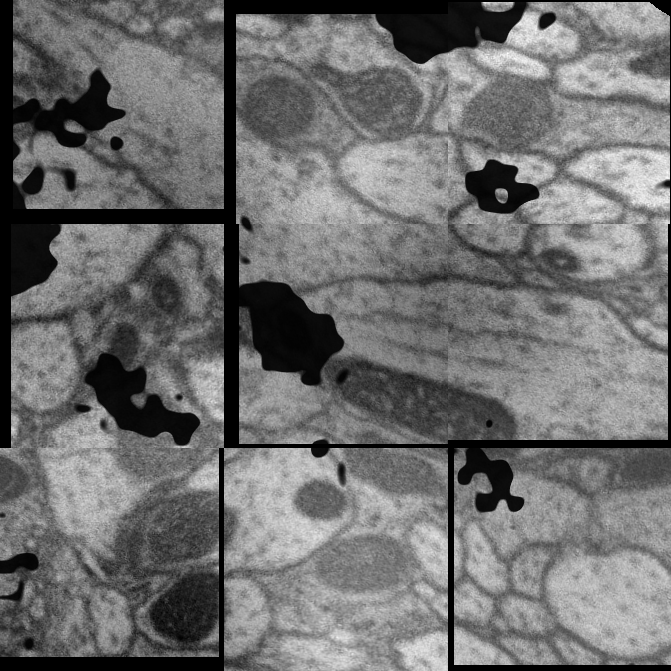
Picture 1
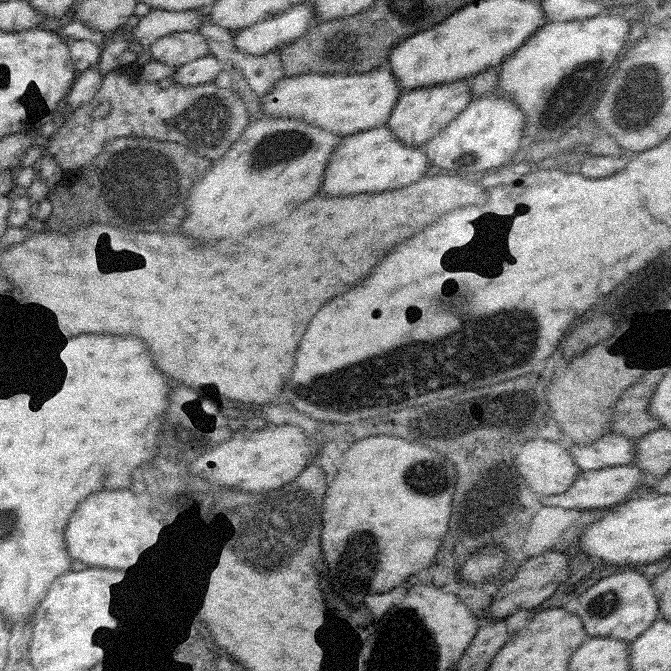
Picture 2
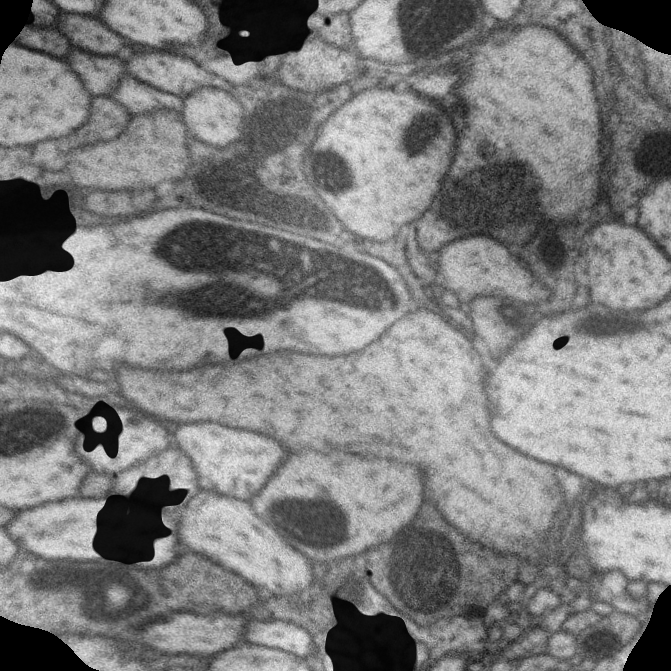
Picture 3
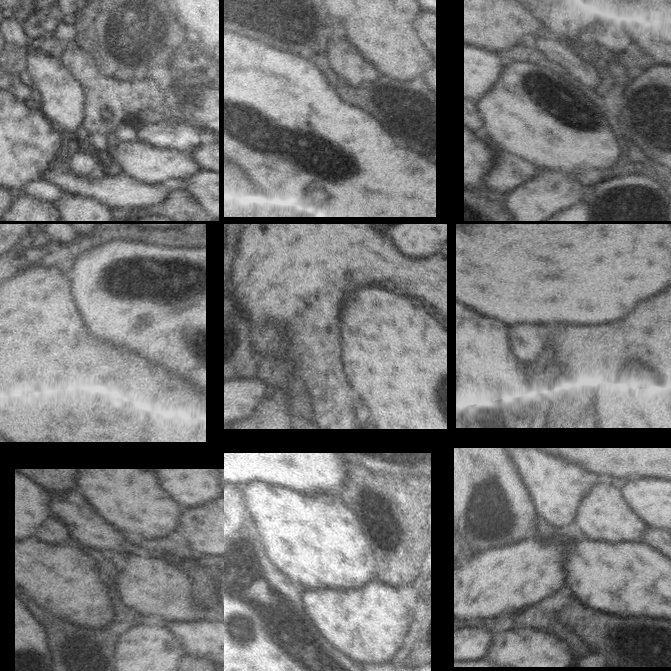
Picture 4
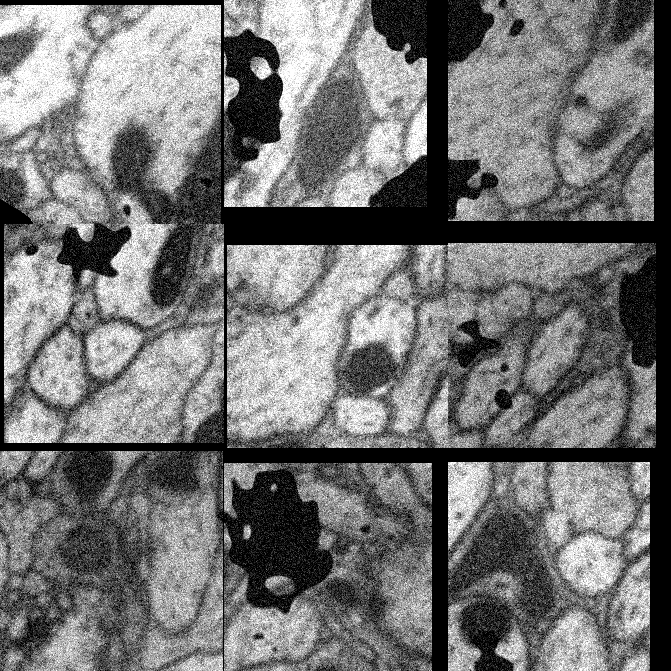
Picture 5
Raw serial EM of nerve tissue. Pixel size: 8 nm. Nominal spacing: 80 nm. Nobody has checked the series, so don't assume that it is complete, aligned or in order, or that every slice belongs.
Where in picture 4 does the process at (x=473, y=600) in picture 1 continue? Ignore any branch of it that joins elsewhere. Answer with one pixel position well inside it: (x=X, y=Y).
(x=223, y=642)

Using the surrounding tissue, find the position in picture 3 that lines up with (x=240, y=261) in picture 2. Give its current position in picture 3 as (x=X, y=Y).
(x=378, y=446)

